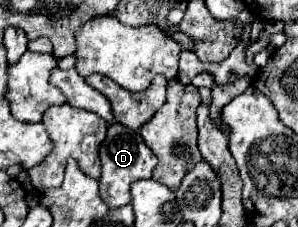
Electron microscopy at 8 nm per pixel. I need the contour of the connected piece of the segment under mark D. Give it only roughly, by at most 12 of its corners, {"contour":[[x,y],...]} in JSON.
{"contour":[[111,124],[101,142],[99,194],[109,208],[151,178],[157,158],[139,132]]}

